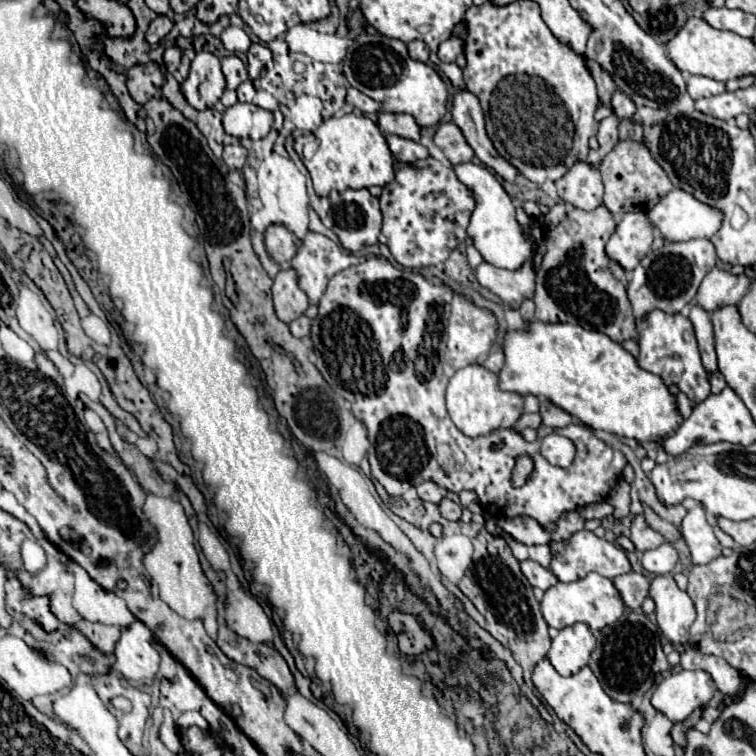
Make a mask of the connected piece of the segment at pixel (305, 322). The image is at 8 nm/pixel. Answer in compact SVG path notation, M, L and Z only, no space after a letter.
M305 314L299 316L297 320L293 320L289 324L289 330L295 338L303 338L303 336L309 336L309 328L311 328L311 318L307 318Z

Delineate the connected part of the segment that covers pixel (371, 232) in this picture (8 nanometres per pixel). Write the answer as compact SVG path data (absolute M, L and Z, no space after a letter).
M345 190L331 194L331 218L335 222L333 232L349 252L359 252L379 242L381 236L381 212L379 200L369 190Z

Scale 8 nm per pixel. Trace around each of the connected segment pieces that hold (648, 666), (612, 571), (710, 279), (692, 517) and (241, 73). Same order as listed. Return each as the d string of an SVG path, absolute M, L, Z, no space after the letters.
M625 612L615 624L603 628L597 634L597 648L591 654L589 668L605 688L643 696L649 688L655 686L665 670L671 670L657 632L657 626L643 612Z
M581 530L575 532L569 540L565 542L553 542L551 544L551 552L553 552L553 562L551 562L551 572L561 580L561 582L573 582L583 578L589 572L597 572L605 578L615 578L621 574L631 572L631 562L627 558L627 552L619 546L615 546L613 542L605 540L605 538L597 538L593 532L589 530Z
M713 268L711 274L707 274L707 278L701 282L695 304L701 306L705 312L715 312L723 306L735 306L745 296L751 282L753 280L745 274L733 276L729 272Z
M695 506L687 512L681 524L681 536L685 538L693 564L709 564L721 556L721 544L713 534L713 528L705 520L701 506Z
M237 56L221 58L221 66L223 66L223 74L225 74L229 90L235 90L241 82L245 82L249 78L245 64Z

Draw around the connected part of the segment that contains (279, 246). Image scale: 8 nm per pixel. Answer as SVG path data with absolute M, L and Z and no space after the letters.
M273 224L265 230L265 248L269 256L275 258L279 264L289 262L295 256L299 244L301 240L293 232L283 228L283 224Z

